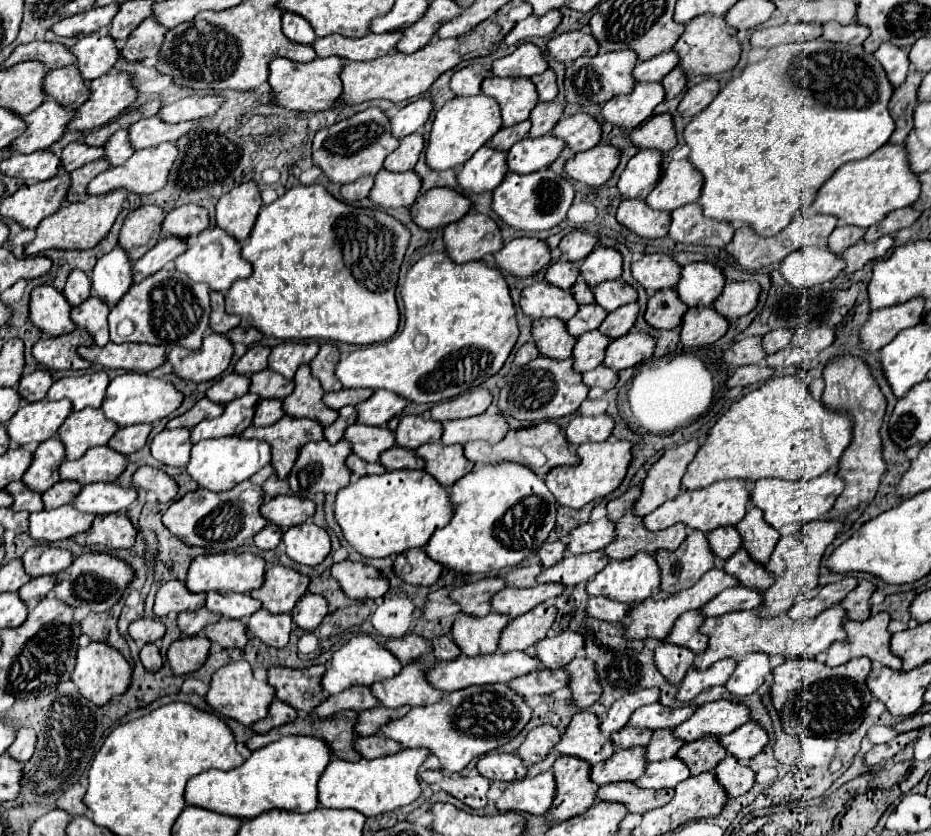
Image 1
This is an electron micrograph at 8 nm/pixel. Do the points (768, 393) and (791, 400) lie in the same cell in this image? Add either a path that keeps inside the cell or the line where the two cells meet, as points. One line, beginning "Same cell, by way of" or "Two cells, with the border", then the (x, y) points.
Same cell, by way of (779, 398)

